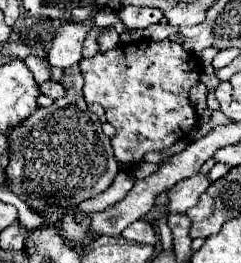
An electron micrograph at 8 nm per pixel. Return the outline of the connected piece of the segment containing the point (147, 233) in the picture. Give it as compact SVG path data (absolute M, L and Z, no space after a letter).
M136 220L132 222L124 232L122 236L130 242L140 242L140 244L156 244L156 232L152 228L152 224L146 224L142 220Z

